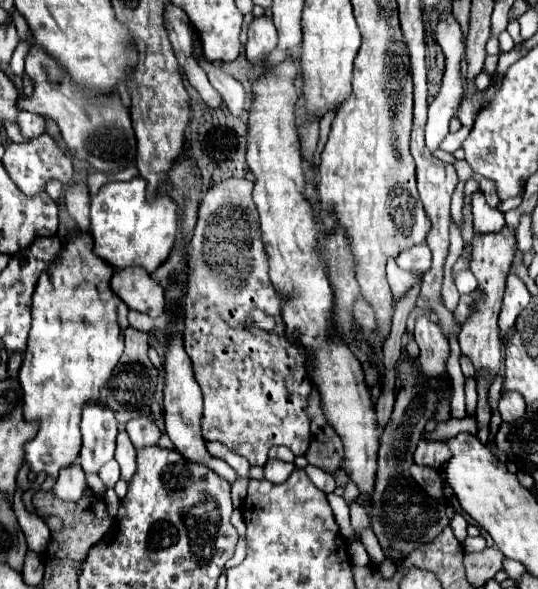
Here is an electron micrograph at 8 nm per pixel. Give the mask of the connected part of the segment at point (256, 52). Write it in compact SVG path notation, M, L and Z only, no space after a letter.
M268 16L254 18L248 26L248 42L246 42L246 56L250 64L262 64L262 58L268 56L278 44L278 32Z

